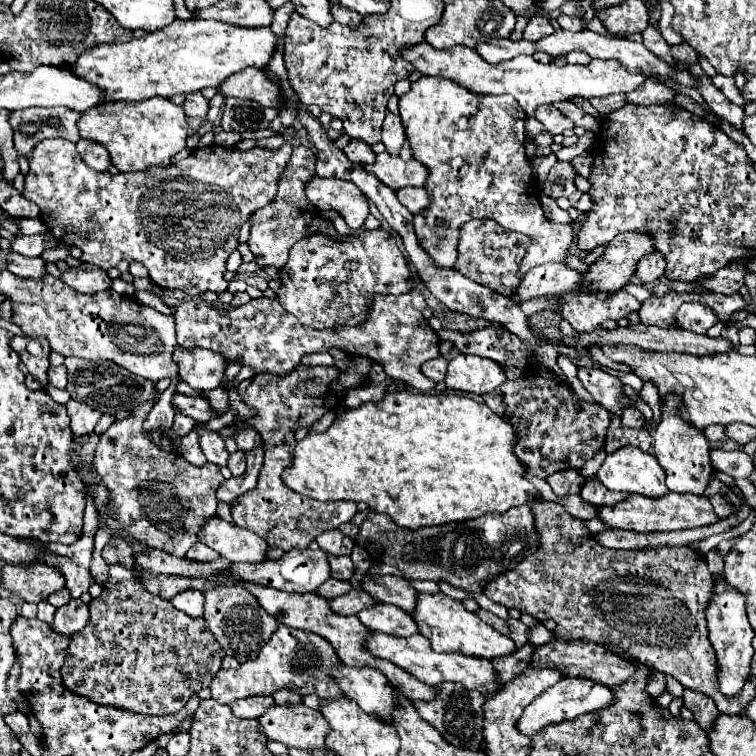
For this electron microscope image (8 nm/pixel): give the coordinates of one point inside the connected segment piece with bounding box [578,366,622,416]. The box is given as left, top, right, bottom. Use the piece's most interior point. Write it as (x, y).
(605, 388)

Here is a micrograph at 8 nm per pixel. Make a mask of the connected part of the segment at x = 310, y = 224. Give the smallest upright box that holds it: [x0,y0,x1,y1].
[248,146,352,268]

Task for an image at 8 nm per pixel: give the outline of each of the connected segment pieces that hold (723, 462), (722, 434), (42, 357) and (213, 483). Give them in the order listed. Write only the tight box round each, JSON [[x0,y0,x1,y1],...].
[[710,448,754,478],[704,424,728,444],[12,336,50,388],[94,382,224,558]]

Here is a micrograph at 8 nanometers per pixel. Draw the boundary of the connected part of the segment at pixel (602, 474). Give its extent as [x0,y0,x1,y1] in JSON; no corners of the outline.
[598,446,668,498]

